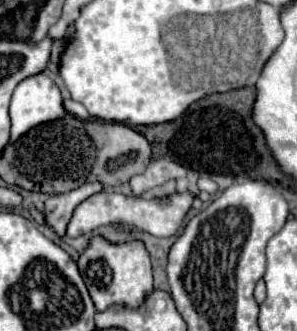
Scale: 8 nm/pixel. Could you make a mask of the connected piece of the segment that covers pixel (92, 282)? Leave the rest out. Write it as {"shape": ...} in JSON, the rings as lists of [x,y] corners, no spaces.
{"shape":[[[94,235],[76,263],[98,311],[112,303],[126,303],[130,307],[136,307],[152,289],[152,263],[144,241],[134,239],[124,243],[112,243],[102,235]]]}

